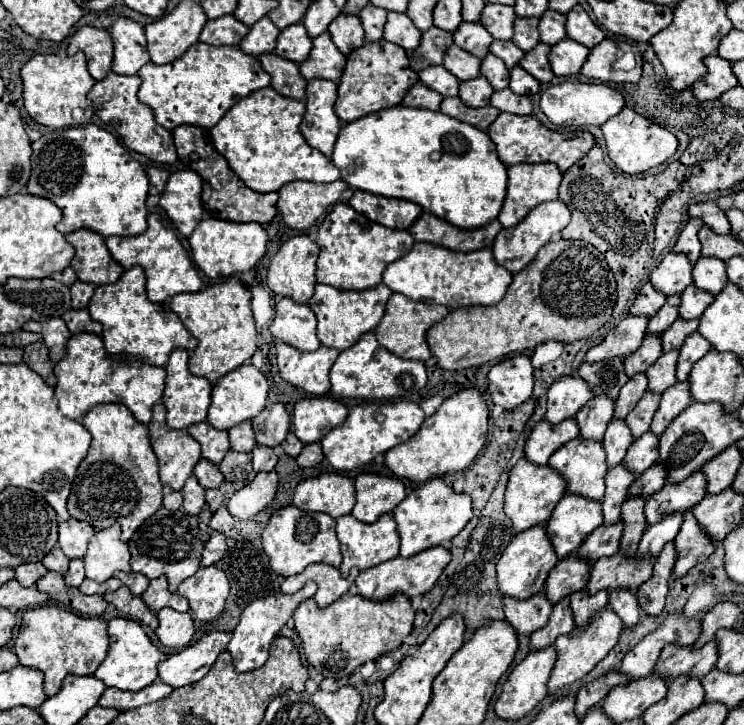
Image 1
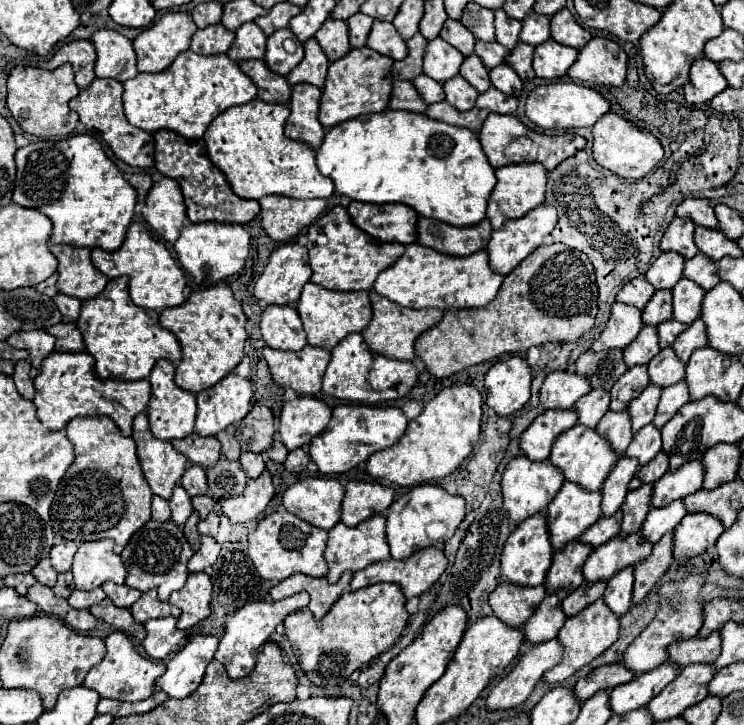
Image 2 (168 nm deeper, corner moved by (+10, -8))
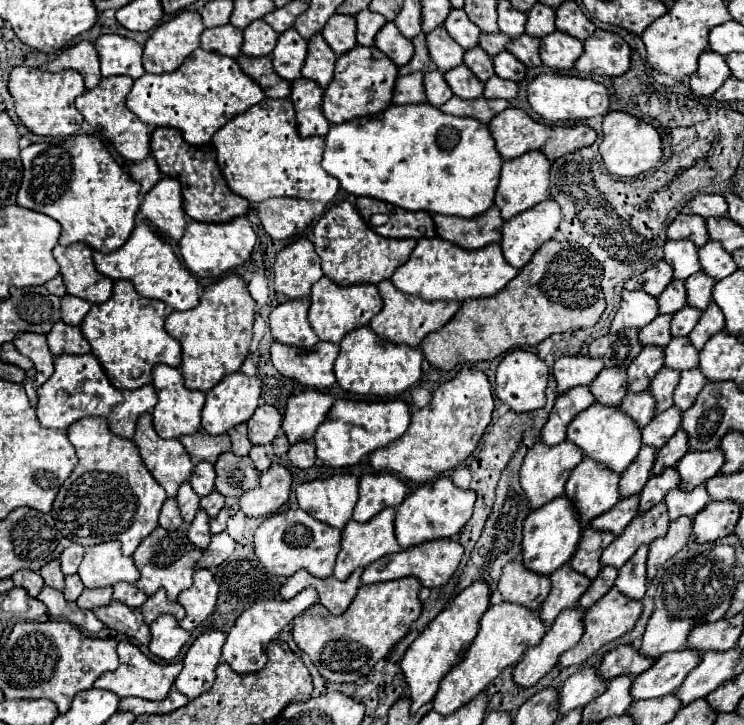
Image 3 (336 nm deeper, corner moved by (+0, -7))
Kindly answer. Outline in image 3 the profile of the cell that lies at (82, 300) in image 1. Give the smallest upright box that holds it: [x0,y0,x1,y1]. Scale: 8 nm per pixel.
[60,295,90,325]

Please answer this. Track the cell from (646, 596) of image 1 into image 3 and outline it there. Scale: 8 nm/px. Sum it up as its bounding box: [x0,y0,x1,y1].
[648,517,692,579]

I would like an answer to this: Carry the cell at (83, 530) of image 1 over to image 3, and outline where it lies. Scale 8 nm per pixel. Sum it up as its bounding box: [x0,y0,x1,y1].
[60,543,84,575]

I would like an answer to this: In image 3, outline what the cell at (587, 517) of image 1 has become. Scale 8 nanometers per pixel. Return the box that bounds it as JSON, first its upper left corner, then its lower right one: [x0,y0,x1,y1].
[566,457,618,525]

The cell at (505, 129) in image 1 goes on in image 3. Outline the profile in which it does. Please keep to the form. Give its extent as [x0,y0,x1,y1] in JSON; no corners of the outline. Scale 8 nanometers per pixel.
[488,107,596,161]

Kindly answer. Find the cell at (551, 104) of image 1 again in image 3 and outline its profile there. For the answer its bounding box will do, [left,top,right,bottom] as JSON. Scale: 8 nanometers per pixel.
[526,73,608,121]

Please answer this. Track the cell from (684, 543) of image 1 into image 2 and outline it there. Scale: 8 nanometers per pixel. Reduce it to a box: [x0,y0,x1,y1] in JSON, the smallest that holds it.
[674,514,724,560]

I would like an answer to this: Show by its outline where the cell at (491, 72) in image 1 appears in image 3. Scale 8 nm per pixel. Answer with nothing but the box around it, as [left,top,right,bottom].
[464,45,494,81]

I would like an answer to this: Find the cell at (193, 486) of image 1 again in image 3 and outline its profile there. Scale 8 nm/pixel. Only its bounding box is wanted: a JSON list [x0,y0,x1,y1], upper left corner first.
[176,481,200,523]

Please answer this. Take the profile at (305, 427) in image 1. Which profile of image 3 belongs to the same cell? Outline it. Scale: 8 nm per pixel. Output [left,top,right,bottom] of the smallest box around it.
[282,389,332,445]

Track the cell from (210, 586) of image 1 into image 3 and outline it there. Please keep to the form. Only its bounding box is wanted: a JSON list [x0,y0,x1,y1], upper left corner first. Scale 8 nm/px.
[178,569,218,631]

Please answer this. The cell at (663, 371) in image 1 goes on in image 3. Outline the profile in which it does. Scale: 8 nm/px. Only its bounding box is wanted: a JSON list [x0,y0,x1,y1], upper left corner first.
[664,337,698,371]

